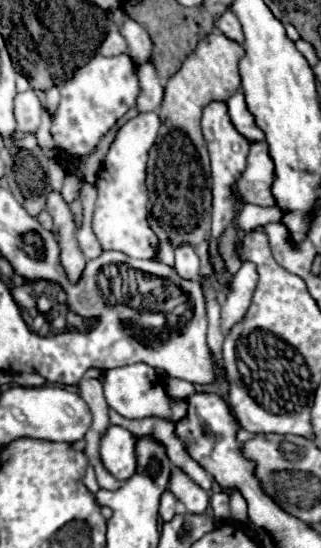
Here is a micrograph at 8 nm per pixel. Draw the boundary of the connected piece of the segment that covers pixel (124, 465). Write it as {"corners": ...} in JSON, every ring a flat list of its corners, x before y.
{"corners":[[109,426,105,436,101,438,101,458,105,468,117,480,129,480,137,470,137,436,127,428]]}

